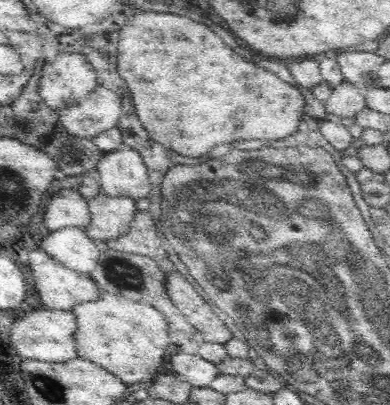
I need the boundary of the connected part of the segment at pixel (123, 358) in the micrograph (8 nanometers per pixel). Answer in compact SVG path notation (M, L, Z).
M102 293L98 301L80 303L72 307L71 311L78 319L75 339L77 357L108 369L126 385L146 381L164 363L168 349L168 323L158 309L152 309L152 305L134 303L124 299L122 295Z

